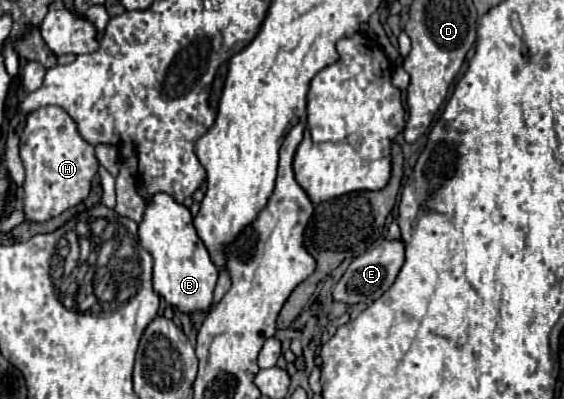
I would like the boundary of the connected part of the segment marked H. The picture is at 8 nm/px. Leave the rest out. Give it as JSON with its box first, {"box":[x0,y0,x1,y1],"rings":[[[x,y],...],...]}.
{"box":[20,106,98,222],"rings":[[[44,106],[26,116],[20,134],[20,160],[26,174],[22,212],[30,222],[46,222],[84,202],[90,194],[90,182],[98,172],[94,146],[80,136],[76,122],[60,106]]]}

